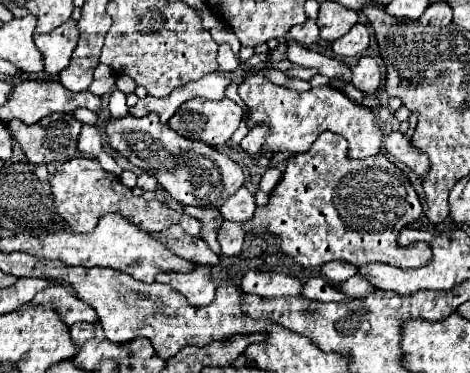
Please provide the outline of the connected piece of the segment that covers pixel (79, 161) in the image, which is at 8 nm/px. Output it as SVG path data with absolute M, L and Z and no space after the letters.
M86 155L72 157L70 161L58 165L56 175L50 179L50 185L52 185L56 211L70 223L70 227L76 233L90 233L96 227L98 219L104 217L106 213L120 213L122 217L126 217L128 221L132 221L134 225L140 225L140 229L146 229L150 233L164 231L170 225L182 225L182 229L188 235L200 235L202 231L202 223L196 217L178 213L156 199L146 201L142 197L134 197L132 191L124 187L116 175L104 171L96 159Z

